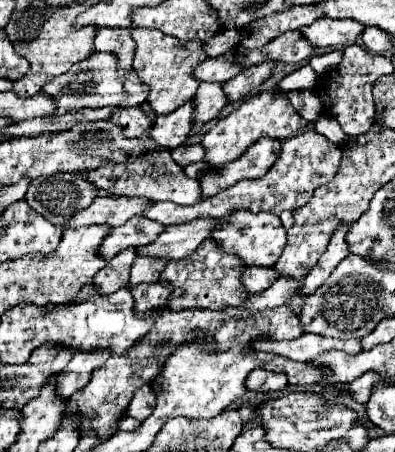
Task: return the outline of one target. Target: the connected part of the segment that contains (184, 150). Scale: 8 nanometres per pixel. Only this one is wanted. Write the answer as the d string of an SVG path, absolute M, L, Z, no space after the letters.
M184 145L184 147L176 147L170 151L172 159L176 163L180 163L182 167L190 165L190 163L196 163L196 161L202 161L204 159L204 149L202 145Z

